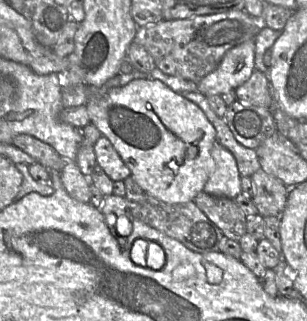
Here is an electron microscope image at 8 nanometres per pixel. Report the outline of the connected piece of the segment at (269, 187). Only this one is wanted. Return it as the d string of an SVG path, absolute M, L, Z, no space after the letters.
M261 168L252 174L251 178L252 200L259 214L263 217L281 216L287 201L288 187Z

